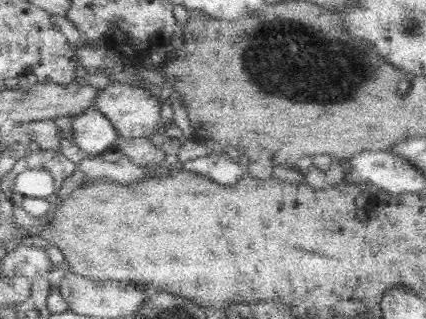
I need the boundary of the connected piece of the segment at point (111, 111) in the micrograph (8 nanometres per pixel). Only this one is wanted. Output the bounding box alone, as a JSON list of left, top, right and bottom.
[93,83,164,138]

